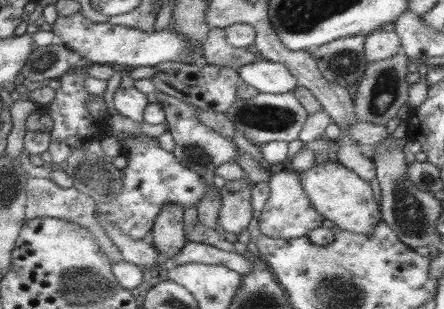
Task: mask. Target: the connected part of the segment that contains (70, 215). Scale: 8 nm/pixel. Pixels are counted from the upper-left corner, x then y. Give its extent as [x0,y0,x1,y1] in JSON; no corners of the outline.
[24,176,123,263]

